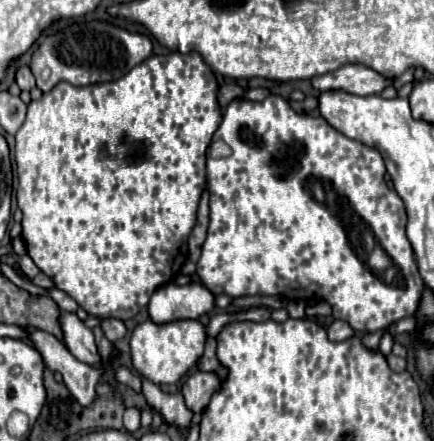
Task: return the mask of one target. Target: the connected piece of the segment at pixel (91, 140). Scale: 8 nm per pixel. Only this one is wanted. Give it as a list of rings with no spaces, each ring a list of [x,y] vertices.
[[[172,52],[166,56],[152,56],[138,64],[132,72],[114,82],[102,82],[92,86],[72,86],[60,82],[40,100],[28,104],[28,114],[22,128],[16,132],[16,168],[18,168],[18,208],[22,210],[22,238],[26,240],[28,256],[34,264],[54,280],[56,288],[72,296],[80,308],[98,318],[134,318],[150,300],[156,288],[176,278],[182,264],[188,258],[188,236],[196,224],[198,202],[206,184],[206,150],[212,142],[214,132],[222,122],[222,110],[218,110],[218,82],[214,72],[202,62],[200,54]]]

